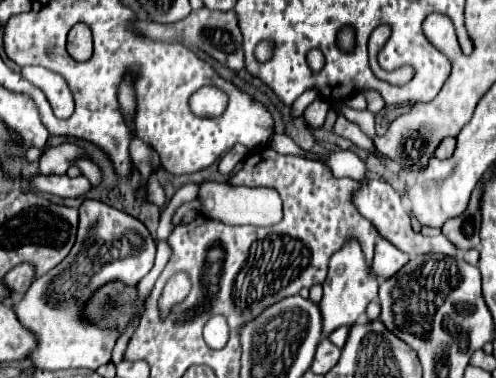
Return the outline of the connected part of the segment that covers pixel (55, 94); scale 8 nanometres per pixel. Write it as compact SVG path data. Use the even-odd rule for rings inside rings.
M24 66L21 75L29 83L43 89L56 117L67 119L73 114L75 108L73 95L61 75L47 71L41 66Z

